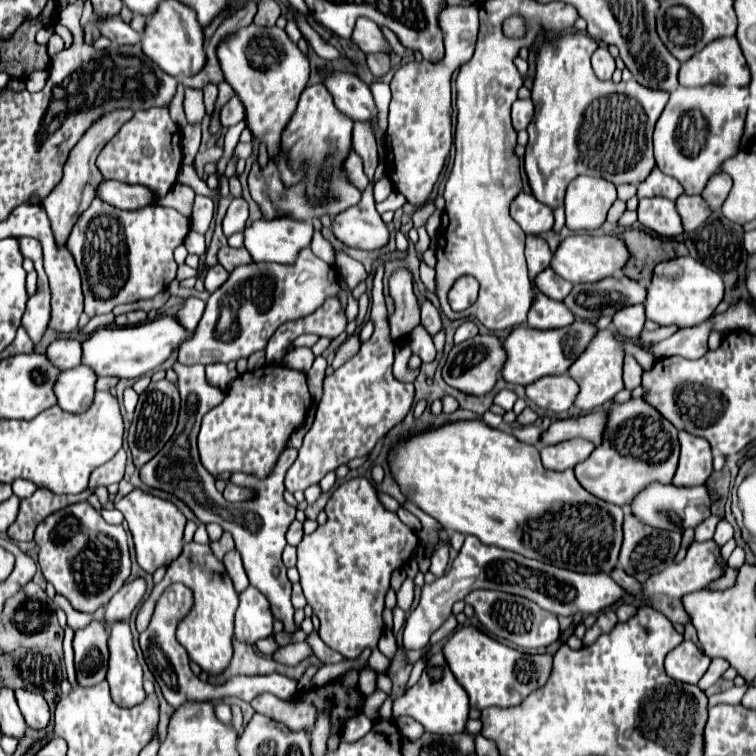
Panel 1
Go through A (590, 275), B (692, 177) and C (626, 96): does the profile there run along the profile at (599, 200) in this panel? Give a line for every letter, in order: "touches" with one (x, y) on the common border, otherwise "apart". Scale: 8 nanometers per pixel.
A: touches (586, 231)
B: apart
C: touches (586, 175)

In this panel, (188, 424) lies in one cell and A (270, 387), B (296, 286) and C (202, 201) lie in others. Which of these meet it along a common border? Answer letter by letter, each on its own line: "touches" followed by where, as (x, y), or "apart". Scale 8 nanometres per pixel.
A: touches (198, 434)
B: touches (190, 365)
C: apart

